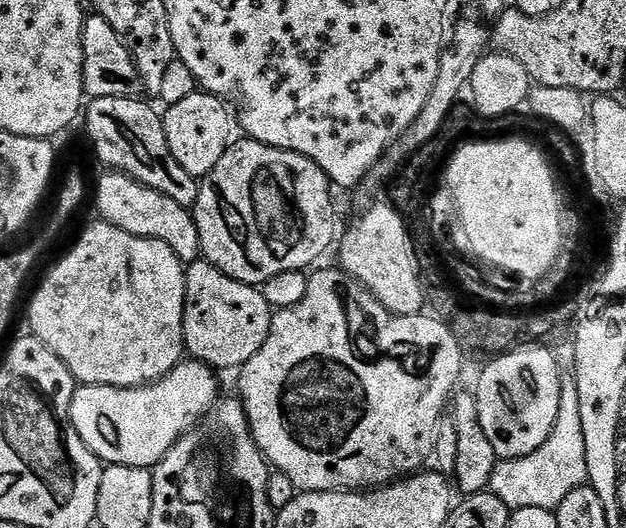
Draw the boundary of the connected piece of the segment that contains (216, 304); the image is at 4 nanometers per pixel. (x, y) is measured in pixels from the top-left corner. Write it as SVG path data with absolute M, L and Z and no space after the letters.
M202 259L186 266L187 290L183 316L183 343L186 352L196 361L216 371L238 370L269 336L273 310L256 286L246 285Z

